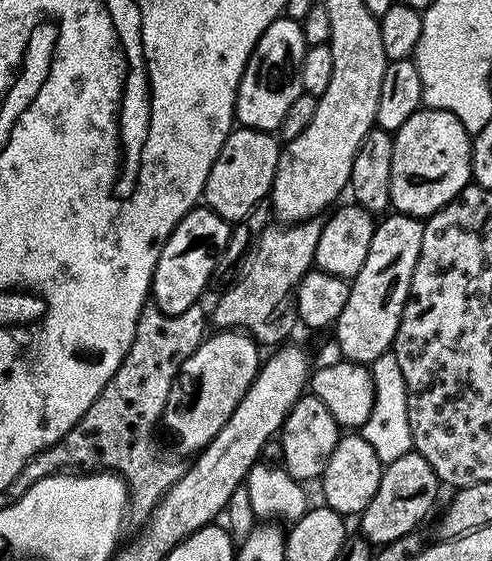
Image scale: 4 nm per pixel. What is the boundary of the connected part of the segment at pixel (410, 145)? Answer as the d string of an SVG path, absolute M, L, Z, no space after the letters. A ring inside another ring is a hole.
M422 107L393 139L395 159L391 167L392 208L405 217L428 219L450 205L474 180L474 138L447 111Z

